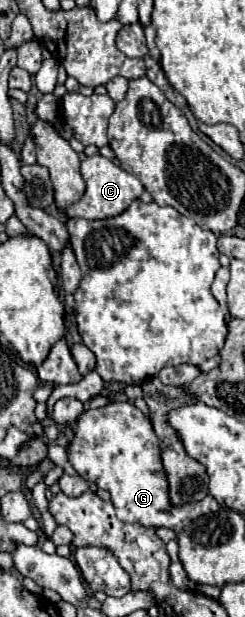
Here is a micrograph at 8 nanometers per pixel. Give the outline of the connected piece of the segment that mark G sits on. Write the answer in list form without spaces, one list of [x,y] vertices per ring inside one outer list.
[[[115,402],[105,408],[85,410],[77,420],[75,438],[67,456],[79,476],[111,494],[117,518],[123,522],[137,522],[155,528],[165,526],[179,534],[197,516],[219,508],[213,496],[205,496],[201,502],[181,508],[169,504],[167,480],[159,458],[159,440],[149,418],[129,402]]]

